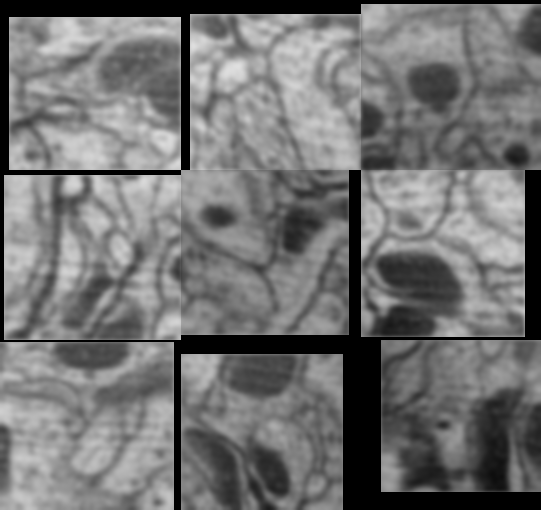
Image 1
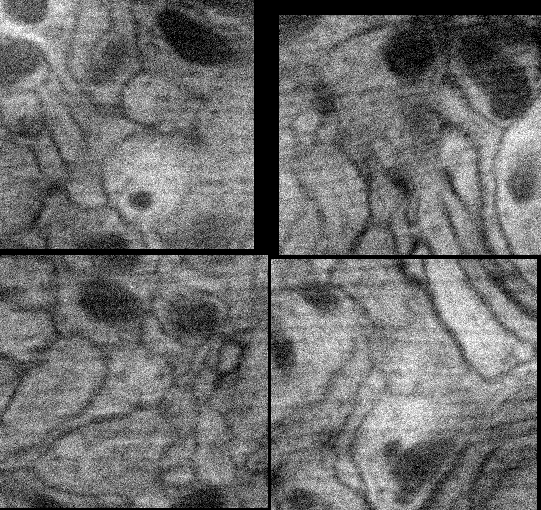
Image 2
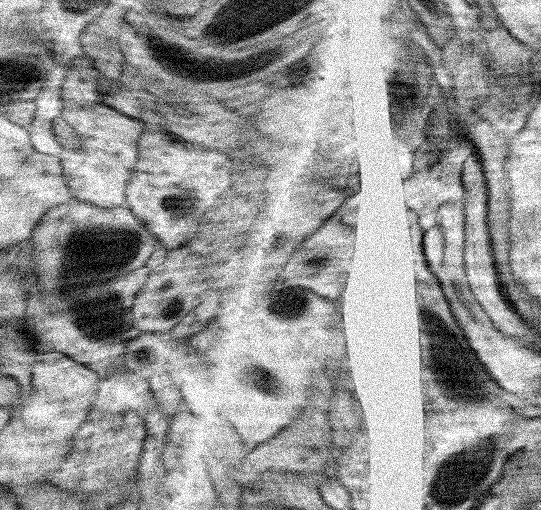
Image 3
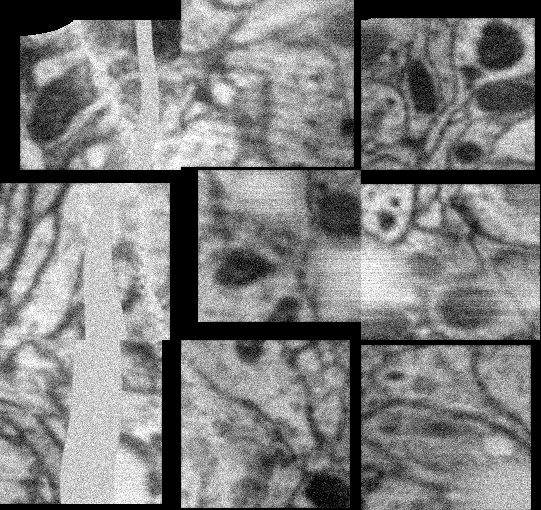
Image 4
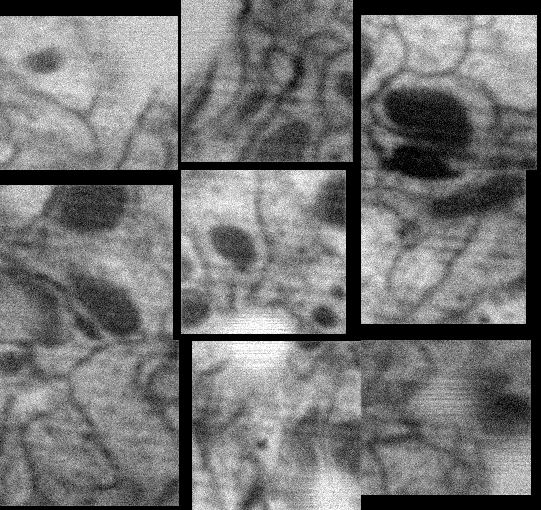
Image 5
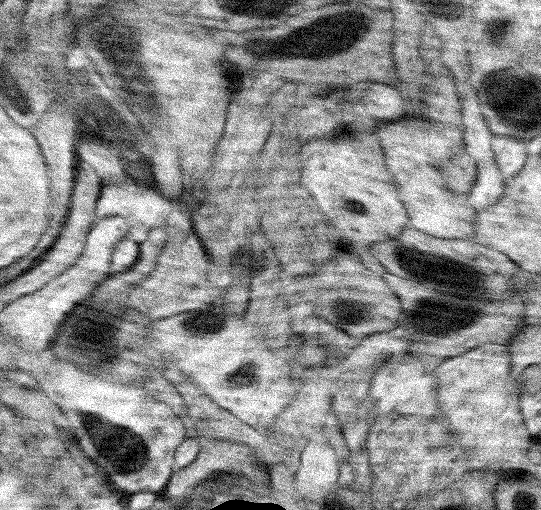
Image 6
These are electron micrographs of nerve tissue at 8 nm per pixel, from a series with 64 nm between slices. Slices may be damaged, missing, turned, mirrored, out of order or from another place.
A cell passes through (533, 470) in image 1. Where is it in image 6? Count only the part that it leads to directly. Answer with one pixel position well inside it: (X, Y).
(170, 75)

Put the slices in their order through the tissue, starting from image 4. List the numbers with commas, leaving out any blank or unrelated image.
4, 2, 6, 3, 5, 1

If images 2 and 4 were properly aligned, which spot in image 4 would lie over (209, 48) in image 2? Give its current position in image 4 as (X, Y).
(346, 31)

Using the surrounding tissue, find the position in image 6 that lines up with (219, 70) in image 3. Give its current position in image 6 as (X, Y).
(291, 46)

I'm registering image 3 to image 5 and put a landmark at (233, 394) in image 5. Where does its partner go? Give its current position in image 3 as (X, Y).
(506, 70)

